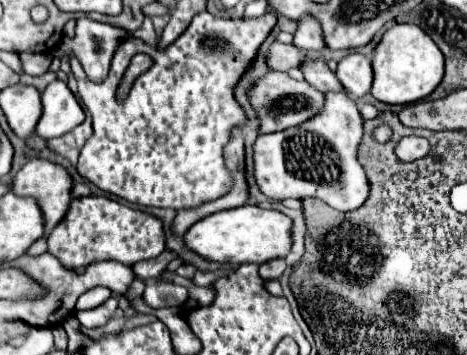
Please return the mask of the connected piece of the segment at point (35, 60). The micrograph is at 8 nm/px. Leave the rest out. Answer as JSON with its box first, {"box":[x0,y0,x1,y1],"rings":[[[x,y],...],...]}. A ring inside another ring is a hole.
{"box":[20,52,52,76],"rings":[[[22,52],[20,54],[20,60],[22,60],[22,66],[26,70],[26,74],[32,74],[32,76],[38,76],[38,74],[44,74],[52,62],[52,56],[48,54],[26,54]],[[44,58],[48,62],[44,62]]]}

